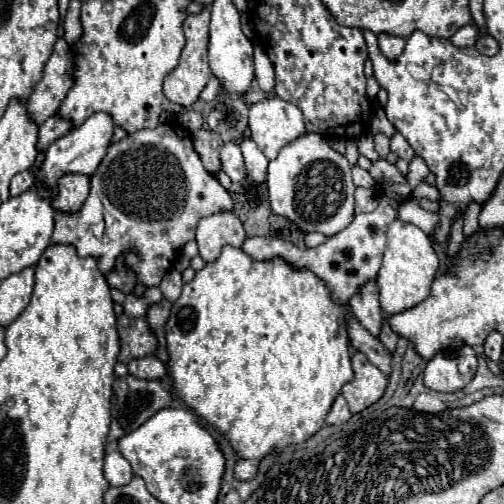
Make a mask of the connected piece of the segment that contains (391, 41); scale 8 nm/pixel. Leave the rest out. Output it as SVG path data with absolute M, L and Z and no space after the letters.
M381 33L379 35L379 49L381 49L381 53L389 61L395 61L403 53L403 49L405 49L405 39L393 37L393 35L387 35L387 33Z

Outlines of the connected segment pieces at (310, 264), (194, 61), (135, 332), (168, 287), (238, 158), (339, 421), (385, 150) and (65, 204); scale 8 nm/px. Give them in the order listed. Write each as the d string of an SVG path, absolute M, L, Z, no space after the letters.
M381 197L379 207L375 211L355 215L355 219L343 231L327 237L327 241L315 249L299 249L297 245L283 241L279 237L251 237L251 239L245 239L243 251L255 261L271 261L273 257L281 257L283 261L291 263L295 269L313 271L321 281L325 281L333 301L337 301L337 305L347 305L351 297L365 283L373 281L377 271L381 269L381 261L387 245L385 233L387 233L387 227L397 219L397 205L399 203L395 199Z
M203 7L201 13L195 15L187 15L187 19L183 21L183 33L185 33L185 47L181 51L181 61L179 65L165 77L163 83L163 93L169 101L183 105L185 109L189 109L197 99L199 93L203 91L203 87L207 85L207 81L211 79L211 71L209 71L209 63L207 63L207 43L209 43L209 19L211 19L211 9Z
M117 317L117 331L121 339L121 353L119 361L129 363L133 359L141 359L145 355L155 353L157 349L157 335L149 329L145 317Z
M171 269L171 271L163 277L163 281L161 281L159 289L163 291L163 297L165 297L165 299L169 299L171 303L173 303L173 301L177 301L177 297L181 295L181 289L183 289L181 273L179 273L177 269Z
M225 143L221 149L221 161L223 161L223 171L231 177L231 181L241 181L245 177L245 165L243 165L243 155L237 143Z
M339 395L327 415L327 425L343 425L351 419L351 411L347 407L347 401L343 399L343 395Z
M377 133L375 135L375 151L379 155L379 159L385 159L389 155L389 137L383 135L383 133Z
M65 175L59 181L59 193L53 207L63 213L77 213L89 195L91 179L87 175Z

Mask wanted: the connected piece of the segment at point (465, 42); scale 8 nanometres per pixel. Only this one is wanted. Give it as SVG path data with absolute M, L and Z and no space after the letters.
M465 25L449 41L457 47L471 47L471 45L475 45L477 37L479 37L479 29L475 25Z

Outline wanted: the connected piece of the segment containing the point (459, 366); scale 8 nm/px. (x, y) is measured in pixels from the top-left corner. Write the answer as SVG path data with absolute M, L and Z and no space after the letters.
M461 347L457 357L435 355L425 367L425 387L441 393L455 393L463 389L477 371L477 357L471 347Z

